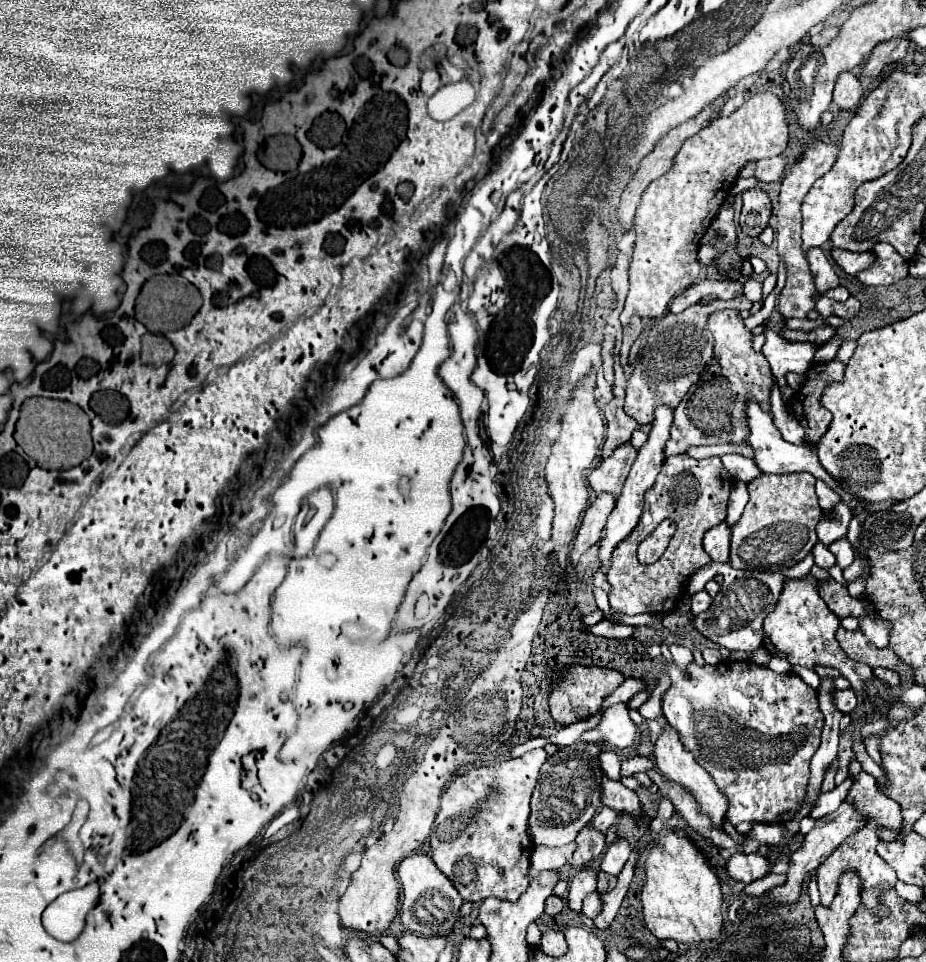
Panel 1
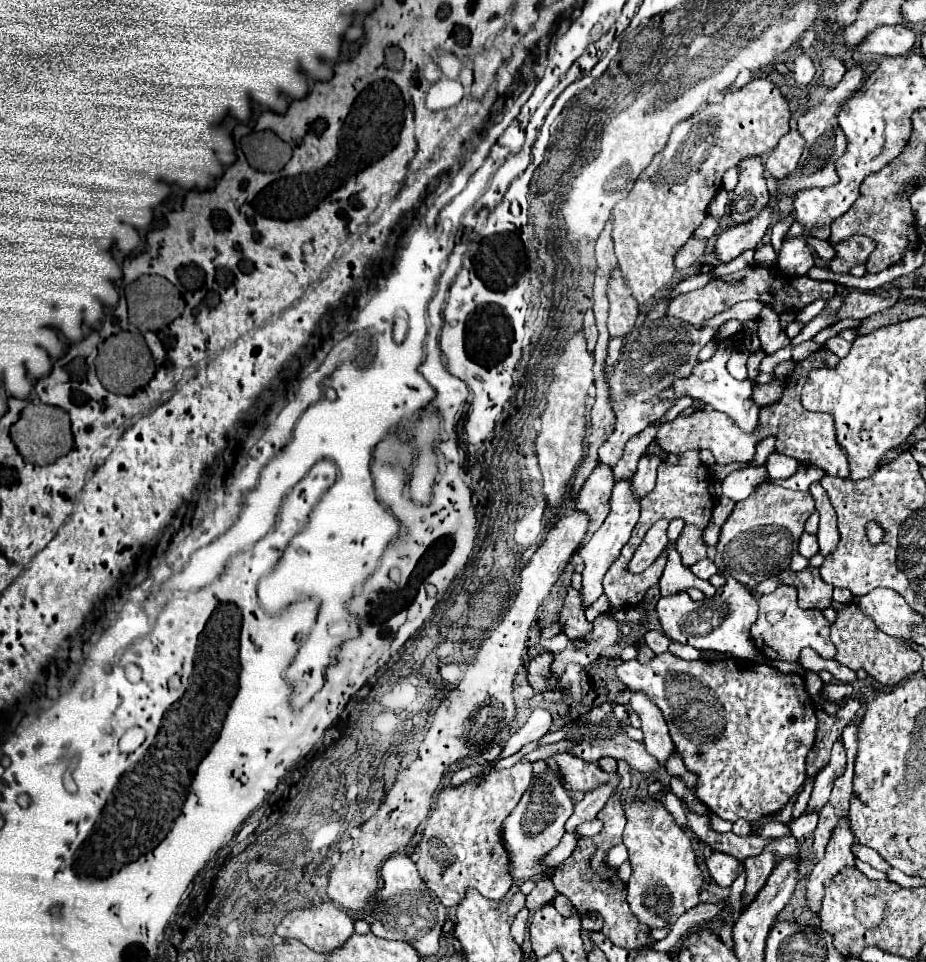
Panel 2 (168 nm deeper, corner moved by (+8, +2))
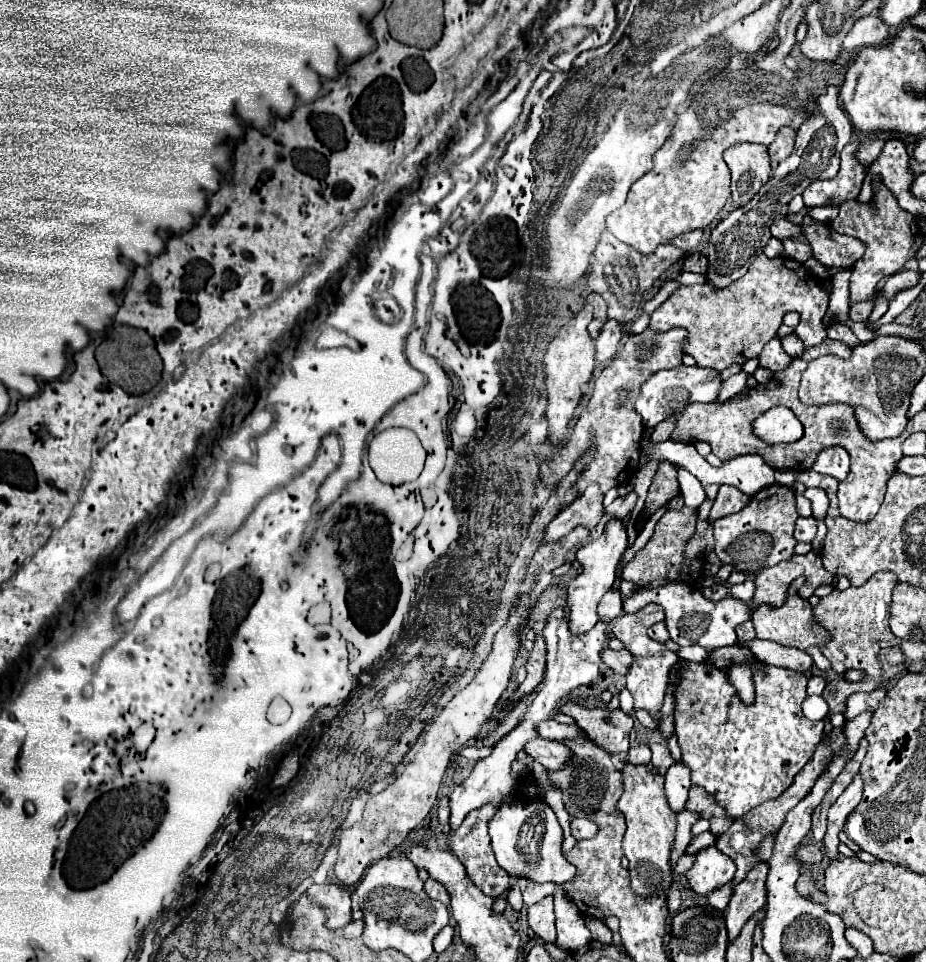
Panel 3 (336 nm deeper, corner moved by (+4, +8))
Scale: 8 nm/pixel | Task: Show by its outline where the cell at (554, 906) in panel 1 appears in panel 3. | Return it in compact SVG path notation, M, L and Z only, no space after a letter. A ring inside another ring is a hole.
M529 882L523 888L523 902L525 902L525 906L531 906L531 904L543 900L547 894L555 894L555 890L557 890L555 884L535 884L535 882Z

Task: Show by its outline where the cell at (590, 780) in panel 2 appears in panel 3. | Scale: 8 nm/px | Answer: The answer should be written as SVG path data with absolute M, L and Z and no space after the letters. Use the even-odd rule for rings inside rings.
M537 738L531 740L523 750L551 772L557 772L559 768L565 768L571 762L571 750L561 742Z

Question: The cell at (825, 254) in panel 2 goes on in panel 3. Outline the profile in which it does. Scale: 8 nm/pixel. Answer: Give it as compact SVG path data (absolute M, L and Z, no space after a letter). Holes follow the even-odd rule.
M779 218L779 220L775 220L775 224L771 224L771 234L779 240L796 238L802 234L802 227L793 224L787 218Z

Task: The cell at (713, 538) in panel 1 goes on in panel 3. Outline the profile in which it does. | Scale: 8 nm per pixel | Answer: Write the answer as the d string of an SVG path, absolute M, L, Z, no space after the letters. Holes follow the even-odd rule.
M723 484L719 488L719 494L717 494L715 502L713 502L713 508L711 508L711 514L709 514L709 522L713 524L721 516L739 512L747 502L749 502L749 498L743 496L743 492L739 492L737 488L731 488L731 486Z

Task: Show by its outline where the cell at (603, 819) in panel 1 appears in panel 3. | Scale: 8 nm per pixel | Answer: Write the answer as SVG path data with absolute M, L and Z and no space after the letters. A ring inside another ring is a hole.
M573 818L571 820L571 832L577 840L585 840L585 838L595 836L595 832L599 832L599 830L597 830L597 824L587 820L587 818Z

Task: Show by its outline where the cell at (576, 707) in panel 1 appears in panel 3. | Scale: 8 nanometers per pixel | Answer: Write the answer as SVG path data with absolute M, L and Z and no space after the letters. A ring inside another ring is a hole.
M539 634L537 638L535 638L535 646L533 646L533 650L529 652L529 658L527 658L527 664L525 664L525 668L527 668L527 678L525 678L525 682L519 686L519 692L517 692L517 696L521 698L521 696L525 696L525 694L529 694L529 692L533 692L535 690L535 686L543 680L543 666L545 666L545 642L543 642L543 636Z

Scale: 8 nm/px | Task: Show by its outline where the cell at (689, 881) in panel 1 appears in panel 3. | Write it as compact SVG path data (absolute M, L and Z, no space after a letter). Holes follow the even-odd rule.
M623 766L623 784L625 792L617 804L627 820L627 832L623 838L623 854L629 858L631 872L631 888L637 896L653 898L659 890L665 894L673 884L673 868L671 868L671 848L675 842L675 824L677 814L671 810L665 790L663 776L659 772L649 772L645 766Z

